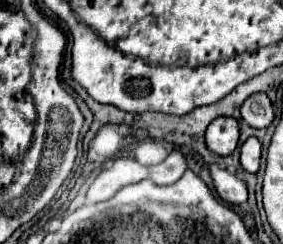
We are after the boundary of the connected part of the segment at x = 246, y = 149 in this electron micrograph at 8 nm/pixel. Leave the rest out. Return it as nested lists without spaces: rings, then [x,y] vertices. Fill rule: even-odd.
[[[249,137],[241,145],[241,165],[249,173],[257,173],[261,165],[261,143],[255,137]]]

